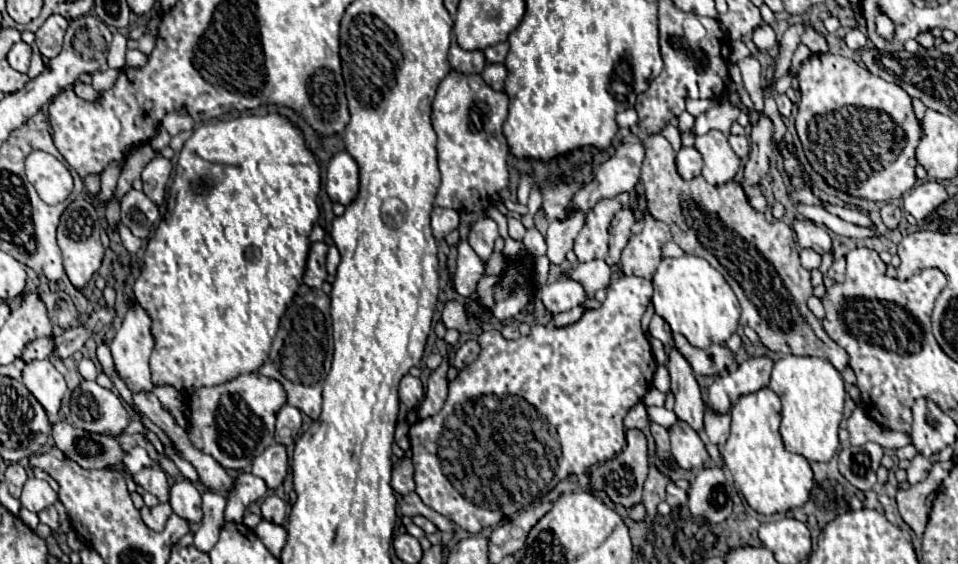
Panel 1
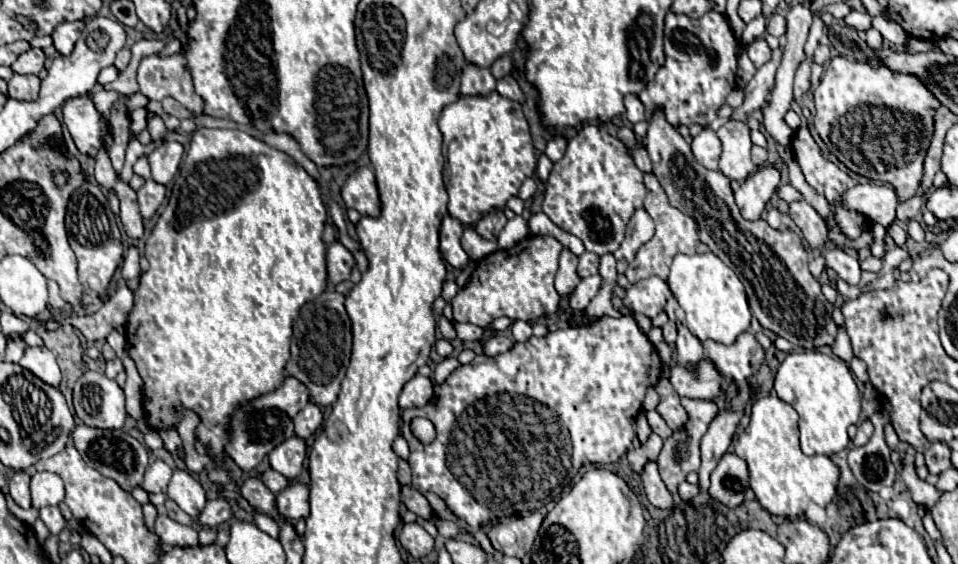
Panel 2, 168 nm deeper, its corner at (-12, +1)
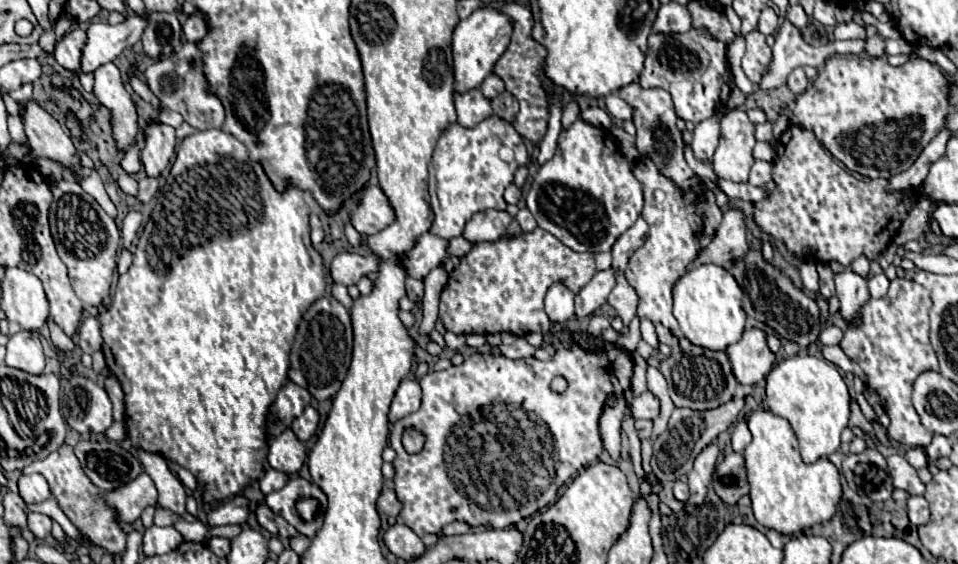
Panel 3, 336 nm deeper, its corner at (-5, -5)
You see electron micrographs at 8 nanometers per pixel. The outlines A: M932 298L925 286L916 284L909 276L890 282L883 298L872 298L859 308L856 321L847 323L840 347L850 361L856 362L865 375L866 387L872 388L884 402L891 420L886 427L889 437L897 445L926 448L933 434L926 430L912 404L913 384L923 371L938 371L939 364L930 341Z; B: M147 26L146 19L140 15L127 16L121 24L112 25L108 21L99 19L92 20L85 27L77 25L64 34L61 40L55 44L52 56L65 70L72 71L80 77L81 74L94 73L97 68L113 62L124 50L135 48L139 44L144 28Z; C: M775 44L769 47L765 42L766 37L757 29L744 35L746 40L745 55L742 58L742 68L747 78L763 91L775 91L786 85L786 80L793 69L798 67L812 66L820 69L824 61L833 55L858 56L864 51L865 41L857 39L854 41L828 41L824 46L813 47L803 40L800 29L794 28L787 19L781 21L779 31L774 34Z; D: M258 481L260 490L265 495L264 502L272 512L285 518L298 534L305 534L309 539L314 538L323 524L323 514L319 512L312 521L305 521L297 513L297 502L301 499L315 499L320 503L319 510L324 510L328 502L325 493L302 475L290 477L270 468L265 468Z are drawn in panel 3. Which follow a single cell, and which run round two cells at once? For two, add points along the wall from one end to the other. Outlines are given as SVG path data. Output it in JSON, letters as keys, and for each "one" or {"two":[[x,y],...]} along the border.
{"A":"one","B":{"two":[[85,27],[85,40],[81,48],[79,67],[77,71],[73,72]]},"C":{"two":[[771,48],[770,60],[761,74],[758,85]]},"D":{"two":[[290,477],[282,487],[265,495]]}}

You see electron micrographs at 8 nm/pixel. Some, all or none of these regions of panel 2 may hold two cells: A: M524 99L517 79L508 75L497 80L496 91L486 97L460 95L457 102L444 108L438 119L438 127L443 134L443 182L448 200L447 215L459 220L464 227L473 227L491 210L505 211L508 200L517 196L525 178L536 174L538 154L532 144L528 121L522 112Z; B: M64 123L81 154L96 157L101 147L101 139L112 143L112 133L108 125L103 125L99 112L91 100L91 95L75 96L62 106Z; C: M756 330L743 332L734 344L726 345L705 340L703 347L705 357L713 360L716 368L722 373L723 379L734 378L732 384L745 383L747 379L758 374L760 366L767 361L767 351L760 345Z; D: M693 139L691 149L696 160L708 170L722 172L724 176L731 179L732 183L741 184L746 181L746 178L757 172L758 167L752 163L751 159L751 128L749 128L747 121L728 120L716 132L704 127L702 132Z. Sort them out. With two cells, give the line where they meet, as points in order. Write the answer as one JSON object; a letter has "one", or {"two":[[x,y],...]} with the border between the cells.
{"A":{"two":[[496,91],[508,99],[517,101],[521,105]]},"B":"one","C":"one","D":{"two":[[716,132],[721,143],[718,161],[719,170]]}}

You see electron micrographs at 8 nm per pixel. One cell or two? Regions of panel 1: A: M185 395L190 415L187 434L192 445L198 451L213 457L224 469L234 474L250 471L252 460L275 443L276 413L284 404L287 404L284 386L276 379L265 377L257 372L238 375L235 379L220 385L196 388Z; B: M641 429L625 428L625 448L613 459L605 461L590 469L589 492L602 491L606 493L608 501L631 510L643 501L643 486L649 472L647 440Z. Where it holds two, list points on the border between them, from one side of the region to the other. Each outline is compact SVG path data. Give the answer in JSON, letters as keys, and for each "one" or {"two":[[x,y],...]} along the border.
{"A":"one","B":"one"}

